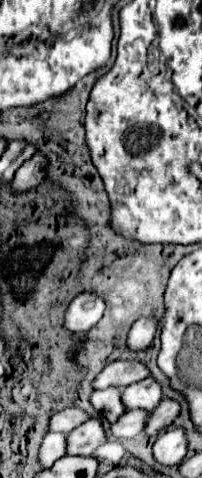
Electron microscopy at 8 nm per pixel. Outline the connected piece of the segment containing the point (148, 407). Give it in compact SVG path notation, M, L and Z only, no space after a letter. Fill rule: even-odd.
M147 376L145 380L139 380L127 386L121 392L121 402L125 406L125 412L135 410L135 408L151 412L161 402L161 386L151 376Z

